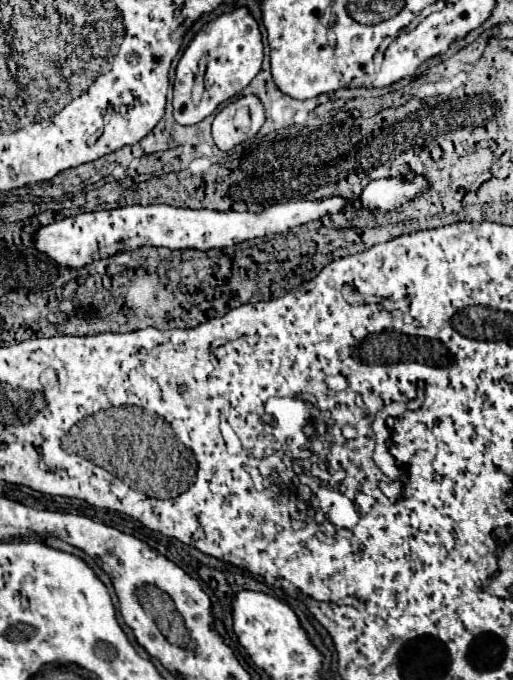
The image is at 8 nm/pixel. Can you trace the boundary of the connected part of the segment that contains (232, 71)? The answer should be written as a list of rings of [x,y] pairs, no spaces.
[[[234,9],[232,13],[226,13],[200,29],[176,67],[172,99],[176,123],[196,125],[214,113],[218,105],[242,93],[258,75],[262,57],[262,35],[258,23],[248,15],[246,9]]]

